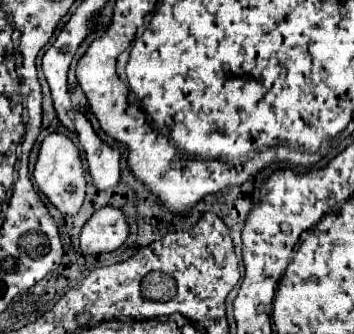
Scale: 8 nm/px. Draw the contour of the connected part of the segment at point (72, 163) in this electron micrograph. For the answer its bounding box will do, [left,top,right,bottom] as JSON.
[34,134,86,214]

